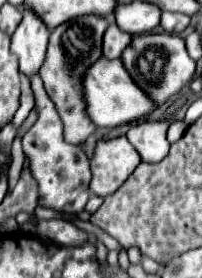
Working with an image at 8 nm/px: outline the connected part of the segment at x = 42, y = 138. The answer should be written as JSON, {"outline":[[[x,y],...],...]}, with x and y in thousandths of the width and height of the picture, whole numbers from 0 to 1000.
{"outline":[[[168,270],[149,291],[178,342],[188,435],[109,493],[109,536],[139,572],[149,622],[188,658],[188,737],[228,752],[277,752],[297,766],[376,773],[416,759],[446,709],[446,644],[455,644],[446,579],[396,522],[347,522],[317,507],[307,435],[267,392],[267,371],[248,363],[248,349],[228,349],[228,320],[208,320],[198,270]]]}

